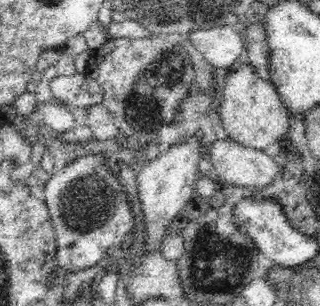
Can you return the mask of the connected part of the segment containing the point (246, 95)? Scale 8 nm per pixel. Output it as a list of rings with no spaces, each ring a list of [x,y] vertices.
[[[243,64],[229,71],[218,102],[221,125],[229,134],[228,140],[243,145],[246,149],[265,152],[274,142],[281,141],[290,129],[290,114],[281,102],[273,82],[259,78],[251,64]]]

